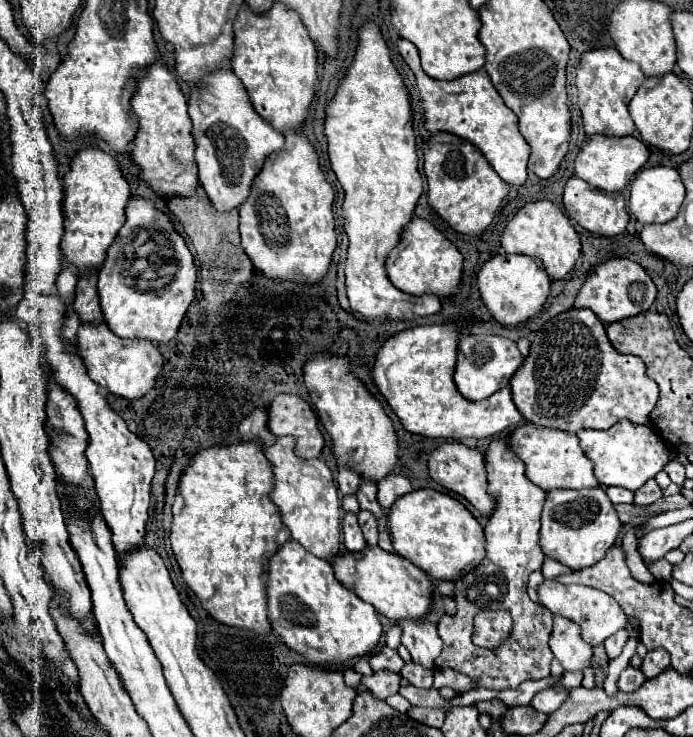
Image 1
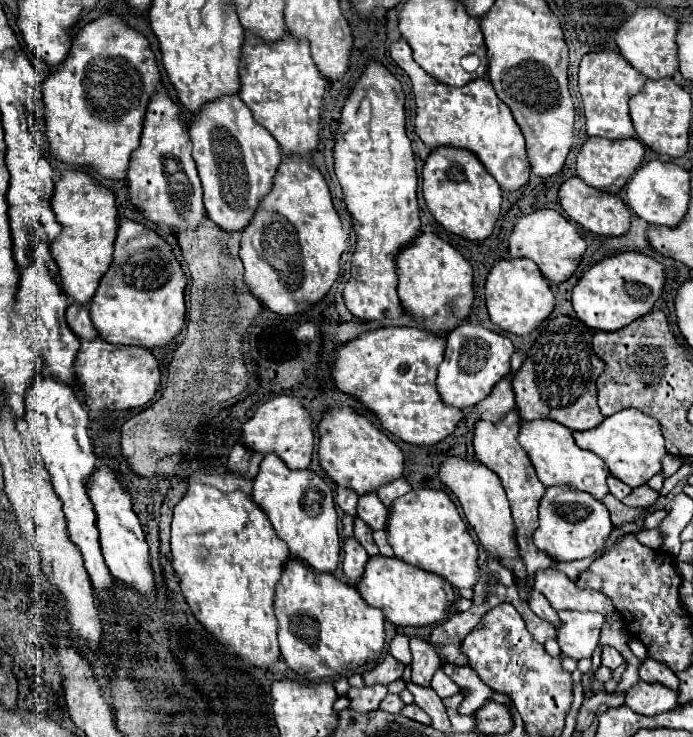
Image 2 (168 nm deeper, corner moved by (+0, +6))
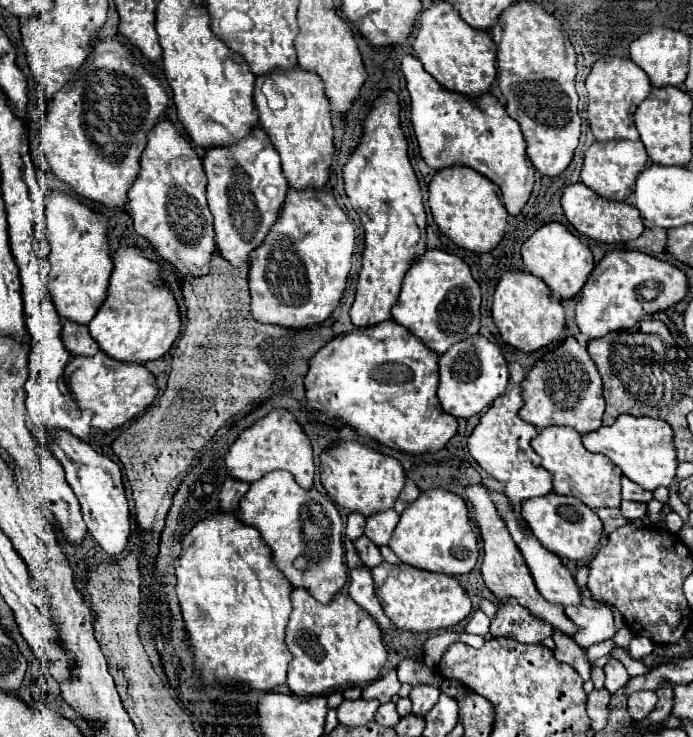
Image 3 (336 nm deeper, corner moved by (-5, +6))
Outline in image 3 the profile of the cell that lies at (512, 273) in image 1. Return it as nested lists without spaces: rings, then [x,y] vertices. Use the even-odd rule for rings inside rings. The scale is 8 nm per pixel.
[[[520,270],[504,272],[504,276],[500,278],[494,292],[492,318],[500,330],[502,340],[526,354],[556,342],[566,326],[566,314],[560,298],[556,298],[554,292],[550,292],[550,288],[546,288],[542,280]]]

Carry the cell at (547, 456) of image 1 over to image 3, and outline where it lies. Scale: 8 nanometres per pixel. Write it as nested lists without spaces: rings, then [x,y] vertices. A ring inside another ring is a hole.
[[[548,426],[538,432],[532,440],[534,452],[540,456],[540,466],[552,474],[552,490],[562,496],[574,496],[588,508],[596,510],[602,506],[620,506],[620,478],[622,470],[602,454],[592,454],[582,446],[582,436],[568,426]]]

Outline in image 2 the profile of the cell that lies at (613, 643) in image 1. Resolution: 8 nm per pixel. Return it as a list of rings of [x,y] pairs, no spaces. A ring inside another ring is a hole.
[[[601,646],[601,664],[615,670],[619,664],[623,664],[623,656],[613,646]]]

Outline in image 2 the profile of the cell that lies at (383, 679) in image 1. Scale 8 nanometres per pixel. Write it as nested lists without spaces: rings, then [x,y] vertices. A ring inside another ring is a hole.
[[[373,684],[373,686],[363,686],[363,688],[349,688],[347,696],[351,698],[351,708],[357,712],[371,712],[377,710],[381,700],[387,694],[385,684]]]

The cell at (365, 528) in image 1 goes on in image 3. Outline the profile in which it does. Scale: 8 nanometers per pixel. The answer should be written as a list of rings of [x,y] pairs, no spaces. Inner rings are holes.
[[[366,536],[358,538],[358,540],[354,542],[354,548],[356,548],[362,564],[366,564],[366,568],[374,568],[374,566],[378,566],[378,564],[382,562],[380,550],[378,550],[374,544],[370,544],[370,540],[366,540]]]

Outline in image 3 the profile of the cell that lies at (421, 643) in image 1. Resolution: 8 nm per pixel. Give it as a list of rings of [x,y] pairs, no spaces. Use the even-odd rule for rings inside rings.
[[[414,686],[410,692],[412,714],[426,716],[426,712],[430,712],[430,708],[436,704],[438,696],[440,696],[440,690],[434,686]]]

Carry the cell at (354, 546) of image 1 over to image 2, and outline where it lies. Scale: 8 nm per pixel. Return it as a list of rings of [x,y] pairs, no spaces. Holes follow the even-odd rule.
[[[349,536],[343,540],[343,552],[345,552],[343,570],[345,570],[345,576],[349,578],[349,584],[353,586],[357,582],[357,578],[363,574],[363,568],[365,568],[365,562],[369,556],[367,556],[365,548],[361,546],[361,542],[355,540],[355,536]]]

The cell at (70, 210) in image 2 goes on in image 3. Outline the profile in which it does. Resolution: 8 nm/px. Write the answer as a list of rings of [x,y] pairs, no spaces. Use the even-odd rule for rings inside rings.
[[[62,192],[48,194],[46,218],[46,232],[52,246],[50,272],[46,280],[48,296],[62,318],[74,320],[76,324],[88,324],[106,300],[112,274],[112,260],[106,242],[106,218],[98,212],[92,212],[72,194]]]

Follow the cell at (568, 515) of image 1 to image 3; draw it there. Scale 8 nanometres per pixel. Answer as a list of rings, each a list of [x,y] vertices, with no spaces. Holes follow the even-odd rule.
[[[550,492],[540,498],[524,500],[520,514],[530,526],[530,530],[534,532],[534,536],[556,556],[578,562],[578,560],[590,558],[596,552],[596,546],[602,536],[602,522],[596,516],[596,512],[586,508],[586,504],[582,504],[580,500]]]

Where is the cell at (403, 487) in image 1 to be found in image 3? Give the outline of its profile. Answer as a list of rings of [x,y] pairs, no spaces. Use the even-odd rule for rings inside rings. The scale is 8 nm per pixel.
[[[408,482],[406,486],[404,486],[404,490],[400,492],[400,496],[398,496],[398,500],[396,500],[396,506],[394,506],[394,510],[400,514],[408,504],[412,504],[416,498],[420,496],[420,490],[418,490],[418,486],[414,484],[414,482]]]

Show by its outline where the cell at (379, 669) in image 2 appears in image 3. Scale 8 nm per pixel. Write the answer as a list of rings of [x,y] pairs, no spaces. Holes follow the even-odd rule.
[[[388,672],[384,674],[382,678],[370,682],[370,684],[364,684],[362,686],[362,698],[364,700],[378,700],[380,704],[386,704],[392,700],[394,694],[398,694],[400,690],[400,680],[396,678],[396,672]]]

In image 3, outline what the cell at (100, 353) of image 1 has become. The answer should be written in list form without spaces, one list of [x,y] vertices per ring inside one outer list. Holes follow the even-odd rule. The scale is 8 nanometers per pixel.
[[[98,352],[90,358],[72,358],[66,364],[64,372],[66,386],[78,408],[92,410],[94,418],[90,422],[92,428],[98,430],[114,430],[132,420],[136,414],[144,412],[156,398],[158,386],[150,370],[142,364],[122,364],[118,360],[108,358],[104,352]]]

